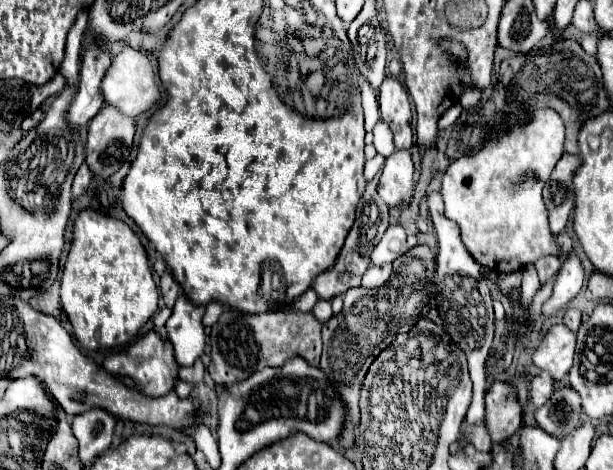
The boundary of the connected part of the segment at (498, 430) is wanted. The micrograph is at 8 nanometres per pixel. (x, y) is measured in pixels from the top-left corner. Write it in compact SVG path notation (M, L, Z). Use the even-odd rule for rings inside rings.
M495 382L485 392L485 422L493 442L505 442L519 430L523 408L511 382Z

